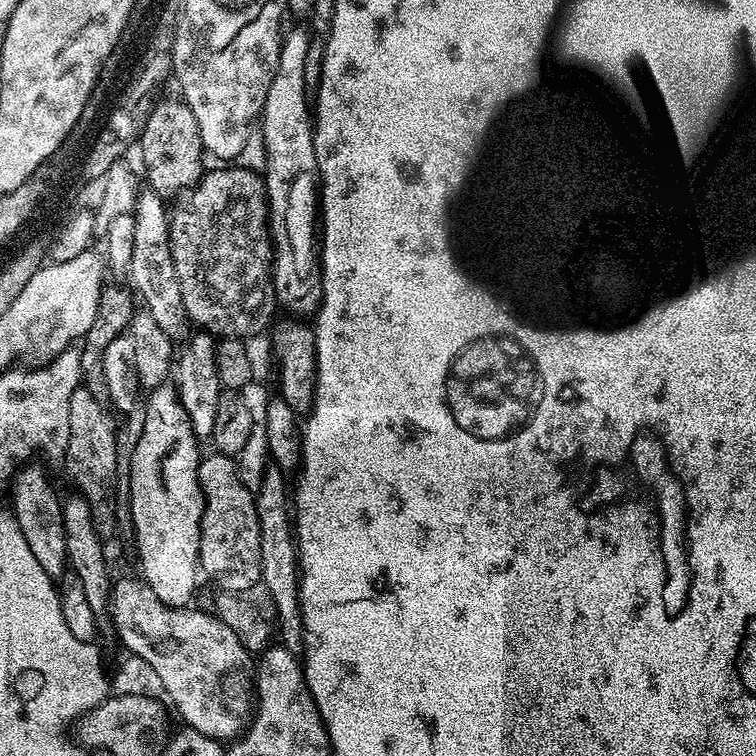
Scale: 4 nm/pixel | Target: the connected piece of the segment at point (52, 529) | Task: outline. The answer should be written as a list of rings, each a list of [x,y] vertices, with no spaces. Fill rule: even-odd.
[[[28,462],[17,467],[11,477],[11,484],[10,511],[16,517],[18,530],[22,530],[22,538],[26,538],[26,546],[30,546],[34,558],[38,558],[38,566],[42,566],[42,570],[46,570],[48,576],[63,577],[65,575],[63,572],[68,568],[68,555],[66,554],[66,536],[62,526],[61,497],[59,495],[56,497],[47,474],[36,465],[36,462]]]

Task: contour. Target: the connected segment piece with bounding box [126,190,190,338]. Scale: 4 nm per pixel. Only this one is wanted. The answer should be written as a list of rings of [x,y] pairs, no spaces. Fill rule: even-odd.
[[[140,190],[138,192],[135,209],[132,212],[132,218],[134,220],[134,254],[130,254],[130,266],[126,271],[126,276],[127,278],[129,277],[130,279],[132,279],[132,282],[130,281],[130,284],[131,287],[134,289],[135,295],[139,297],[140,300],[141,298],[144,299],[143,307],[147,310],[147,312],[150,313],[150,315],[152,315],[152,317],[154,318],[154,322],[158,322],[158,326],[162,326],[162,330],[168,336],[171,336],[173,338],[179,338],[179,336],[182,335],[183,332],[187,330],[187,328],[190,328],[190,321],[188,319],[188,315],[186,314],[186,310],[182,306],[182,292],[180,290],[180,287],[178,286],[178,274],[174,274],[174,258],[170,254],[170,242],[168,241],[169,215],[170,212],[169,209],[166,207],[165,199],[163,197],[160,197],[159,194],[151,190]]]

